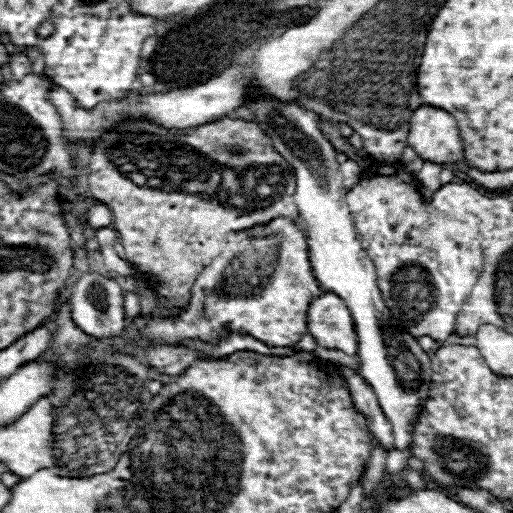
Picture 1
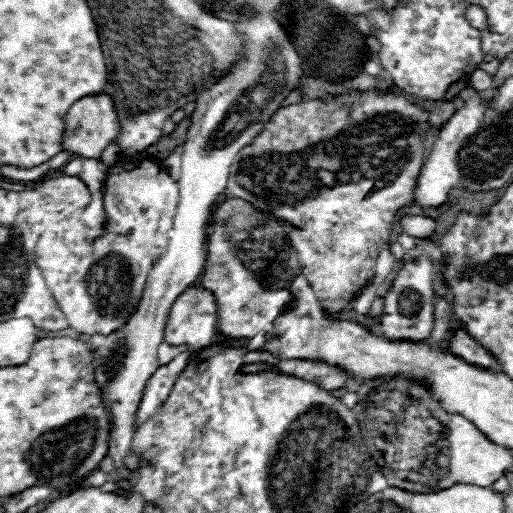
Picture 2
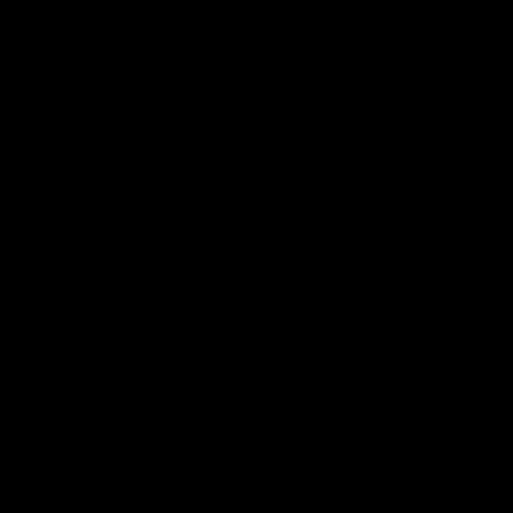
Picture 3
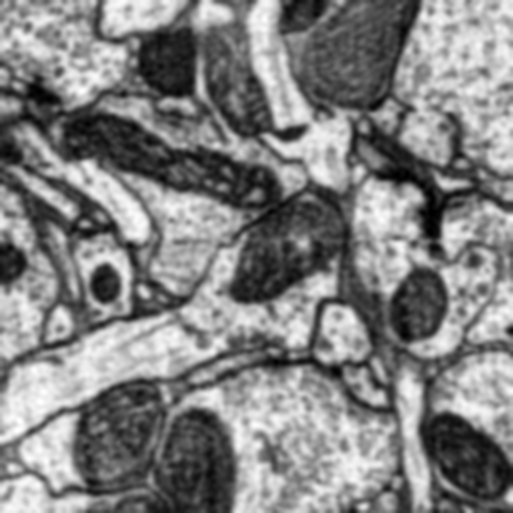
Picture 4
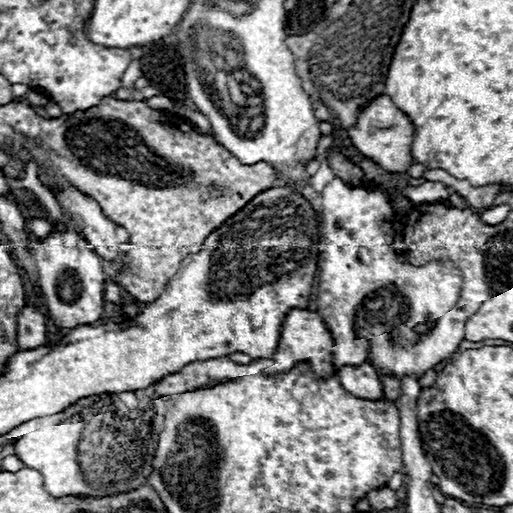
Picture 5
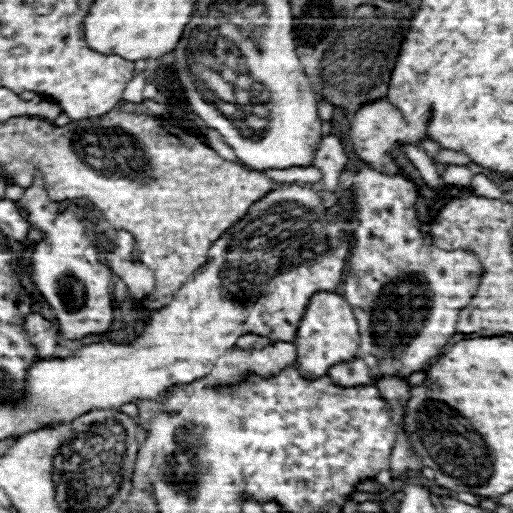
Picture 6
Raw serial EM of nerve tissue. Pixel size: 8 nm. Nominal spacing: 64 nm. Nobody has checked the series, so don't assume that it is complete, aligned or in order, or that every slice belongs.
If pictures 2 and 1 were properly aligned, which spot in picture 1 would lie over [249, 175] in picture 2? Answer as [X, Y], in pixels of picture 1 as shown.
[272, 185]

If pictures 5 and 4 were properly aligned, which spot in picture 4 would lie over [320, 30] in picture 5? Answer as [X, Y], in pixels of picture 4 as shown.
[320, 26]

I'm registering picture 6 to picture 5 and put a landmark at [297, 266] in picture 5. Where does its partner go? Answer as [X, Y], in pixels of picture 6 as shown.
[322, 247]

